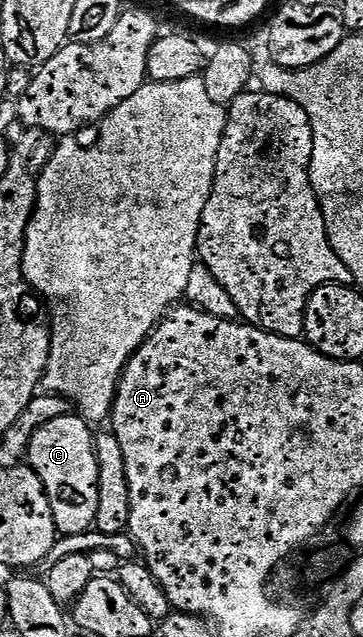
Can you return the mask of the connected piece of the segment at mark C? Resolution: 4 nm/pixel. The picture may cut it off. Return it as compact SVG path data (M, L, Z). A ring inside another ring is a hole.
M79 415L58 417L45 423L29 443L26 461L36 472L48 496L57 534L69 537L87 533L98 515L98 459L89 422Z

